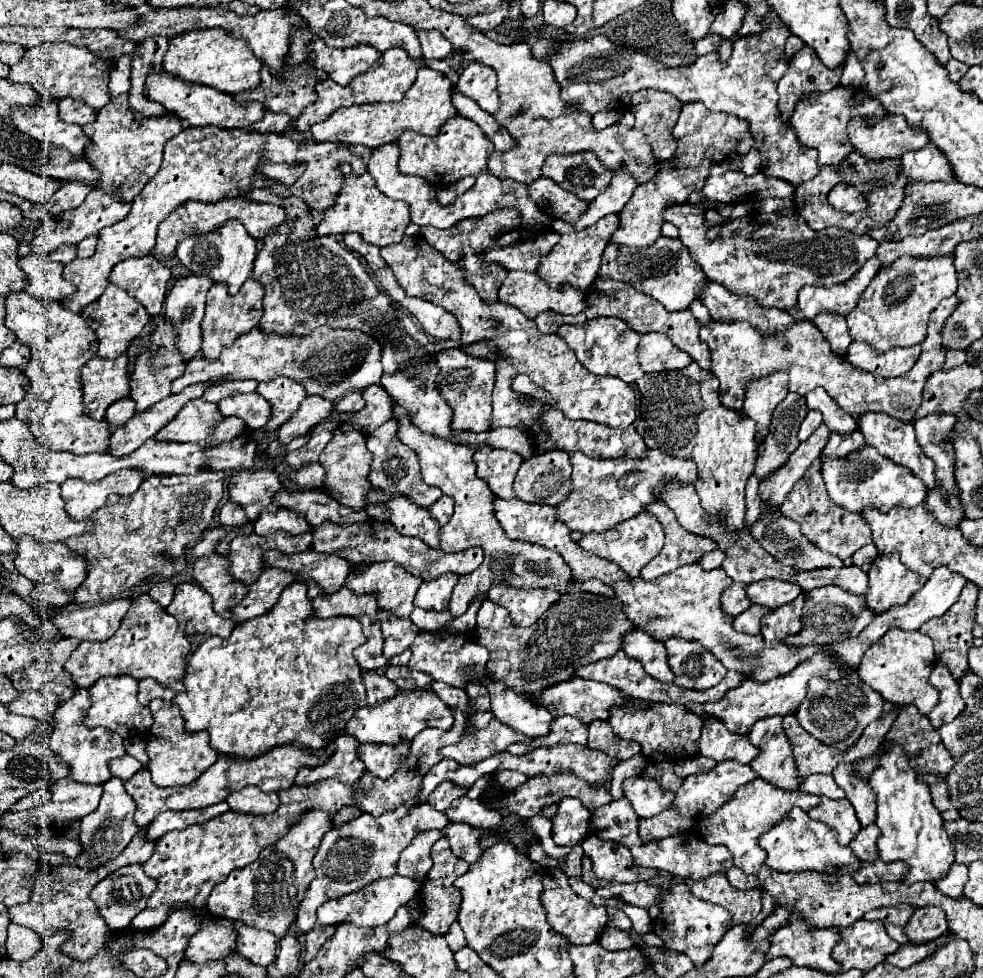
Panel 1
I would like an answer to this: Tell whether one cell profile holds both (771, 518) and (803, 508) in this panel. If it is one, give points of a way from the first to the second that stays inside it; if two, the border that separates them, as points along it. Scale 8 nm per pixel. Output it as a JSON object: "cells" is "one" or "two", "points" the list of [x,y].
{"cells":"two","points":[[780,506],[782,515],[800,525],[801,532],[810,541],[813,541],[814,545],[817,545],[823,552],[837,555],[843,562],[846,562]]}

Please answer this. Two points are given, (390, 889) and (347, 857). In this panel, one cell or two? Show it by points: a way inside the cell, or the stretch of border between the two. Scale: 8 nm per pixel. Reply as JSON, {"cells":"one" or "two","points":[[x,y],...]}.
{"cells":"two","points":[[321,906],[326,904],[326,901],[339,899],[350,893],[358,892],[365,888],[366,885],[374,884],[377,880],[383,880],[396,874]]}

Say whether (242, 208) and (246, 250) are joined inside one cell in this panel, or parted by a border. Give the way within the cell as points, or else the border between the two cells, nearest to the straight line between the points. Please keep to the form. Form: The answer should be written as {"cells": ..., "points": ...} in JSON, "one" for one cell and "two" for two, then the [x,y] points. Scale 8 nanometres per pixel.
{"cells":"two","points":[[190,237],[193,234],[207,233],[224,225],[226,221],[236,220],[240,221],[246,228],[246,231],[259,242]]}

